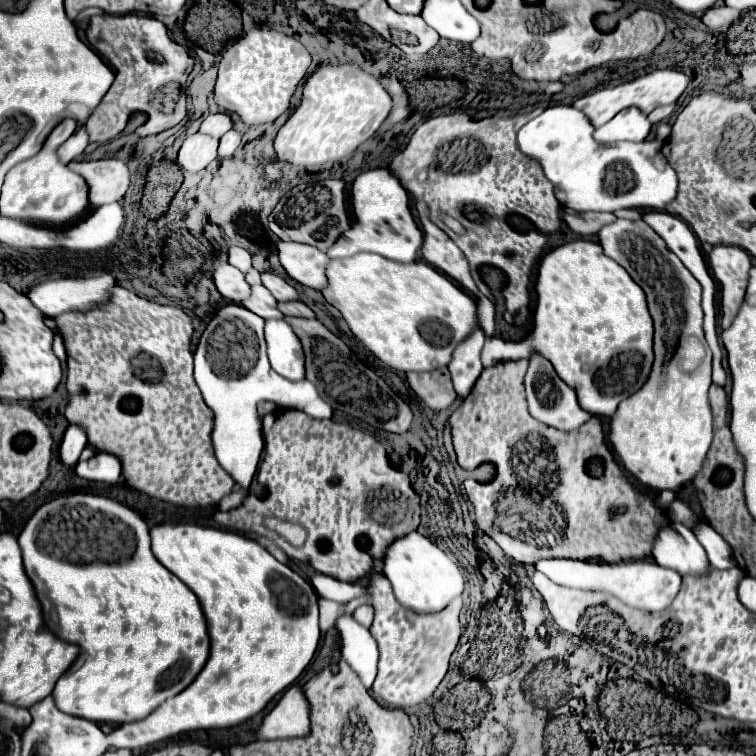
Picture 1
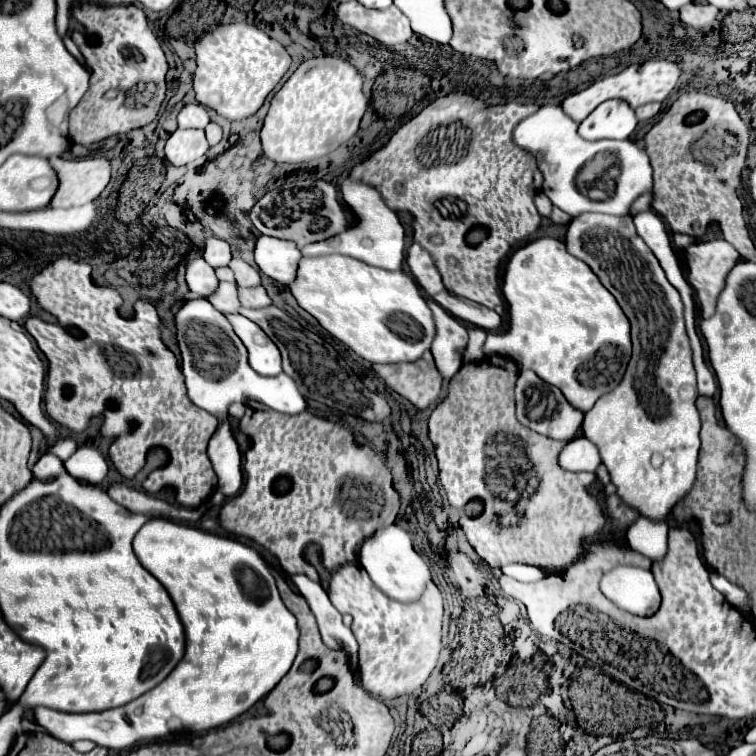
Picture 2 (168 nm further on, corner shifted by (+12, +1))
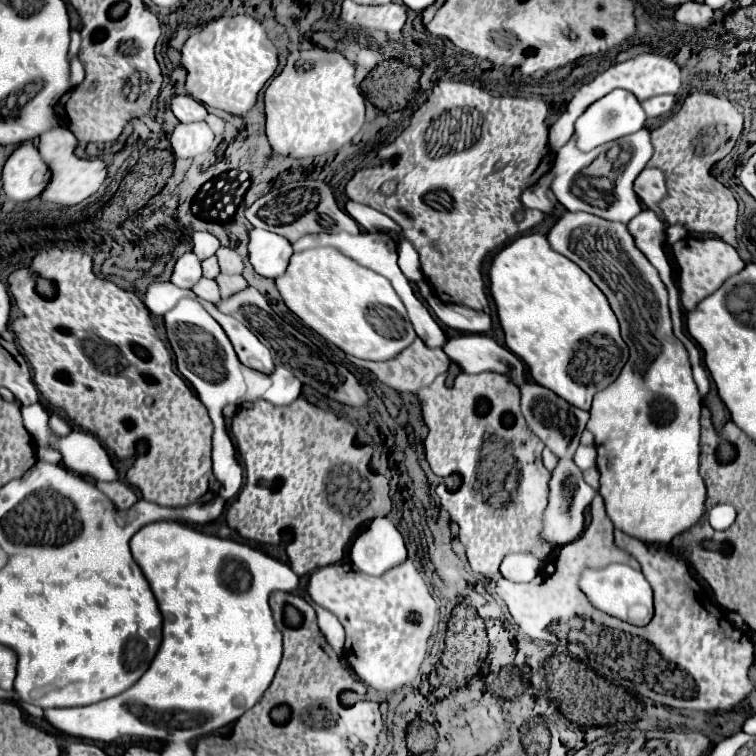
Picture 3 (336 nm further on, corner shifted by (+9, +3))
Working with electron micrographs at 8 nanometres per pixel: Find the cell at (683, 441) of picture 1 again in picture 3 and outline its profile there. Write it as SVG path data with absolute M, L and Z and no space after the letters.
M565 212L565 214L557 220L557 224L551 228L551 232L549 232L547 238L549 238L549 244L551 244L551 248L553 248L555 252L561 252L561 254L567 256L569 260L573 260L577 266L581 266L581 268L591 276L591 280L599 286L599 290L607 296L607 300L609 300L615 316L619 318L621 336L623 336L623 340L627 342L629 352L631 352L631 356L629 356L627 364L623 366L619 378L617 378L611 386L607 386L605 390L601 390L601 392L593 398L593 406L591 406L591 410L589 410L591 418L589 418L589 422L587 422L587 430L593 432L593 436L595 436L595 448L597 448L597 454L599 454L599 458L597 458L597 468L599 468L599 472L601 472L601 496L603 496L603 500L605 500L607 514L609 514L609 518L613 520L615 528L619 528L619 530L623 530L623 532L627 532L627 534L631 534L631 536L635 536L635 538L639 538L639 540L643 540L643 542L647 542L647 544L667 544L667 542L671 542L671 538L673 538L675 534L679 534L679 532L683 532L685 528L697 524L701 518L707 518L709 524L711 524L715 530L727 530L727 528L735 522L735 516L737 516L735 508L733 508L733 506L715 506L711 512L707 512L707 508L705 508L705 482L703 482L703 478L701 478L699 474L701 398L699 398L699 392L697 392L697 386L695 386L695 380L693 380L693 374L691 374L689 354L687 354L685 346L683 346L683 344L675 338L675 334L673 334L673 322L671 322L671 312L669 312L669 296L667 296L665 284L663 284L661 278L659 278L659 272L657 272L655 266L647 260L647 256L645 256L643 252L639 252L639 248L635 246L635 238L627 232L627 224L623 224L623 222L611 222L611 220L605 220L605 218L587 214L587 212L575 212L575 214L573 214L573 212Z

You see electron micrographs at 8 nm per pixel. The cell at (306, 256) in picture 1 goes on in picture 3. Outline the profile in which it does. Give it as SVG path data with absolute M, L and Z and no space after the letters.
M253 228L249 232L249 262L257 274L265 278L283 276L291 254L293 248L283 236L259 228Z

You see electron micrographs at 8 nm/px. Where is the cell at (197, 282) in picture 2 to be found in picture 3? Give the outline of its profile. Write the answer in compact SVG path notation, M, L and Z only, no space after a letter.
M185 252L175 264L171 282L179 288L193 288L201 276L201 260L193 252Z

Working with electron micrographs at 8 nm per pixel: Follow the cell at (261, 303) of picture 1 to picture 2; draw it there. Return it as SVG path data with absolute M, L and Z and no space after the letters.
M220 280L220 286L216 288L216 292L212 292L208 296L208 302L212 302L212 306L220 312L228 312L228 314L236 314L240 308L238 302L238 292L236 292L236 280L226 282Z

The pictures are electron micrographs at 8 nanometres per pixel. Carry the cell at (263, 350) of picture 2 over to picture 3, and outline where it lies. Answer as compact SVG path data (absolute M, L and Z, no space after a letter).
M201 300L203 308L221 324L221 328L225 328L227 336L231 338L231 344L235 346L235 352L239 356L239 360L253 368L253 370L259 370L263 374L271 374L275 370L275 362L273 362L273 356L271 356L271 350L267 346L263 346L259 342L259 338L239 320L235 320L233 316L229 314L223 314L215 304L211 302L205 302Z

